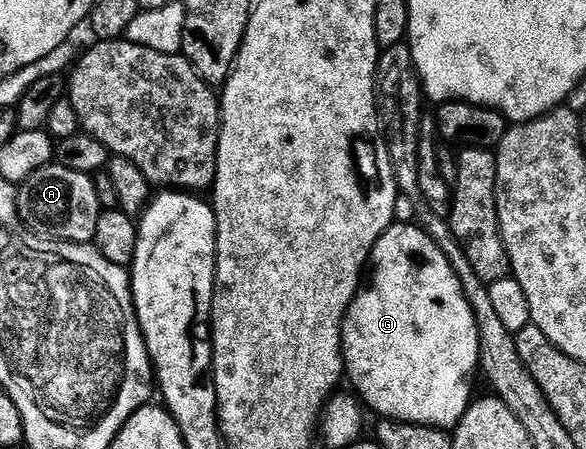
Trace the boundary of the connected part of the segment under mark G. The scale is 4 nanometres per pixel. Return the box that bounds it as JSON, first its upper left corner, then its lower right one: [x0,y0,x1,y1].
[341,223,481,430]

